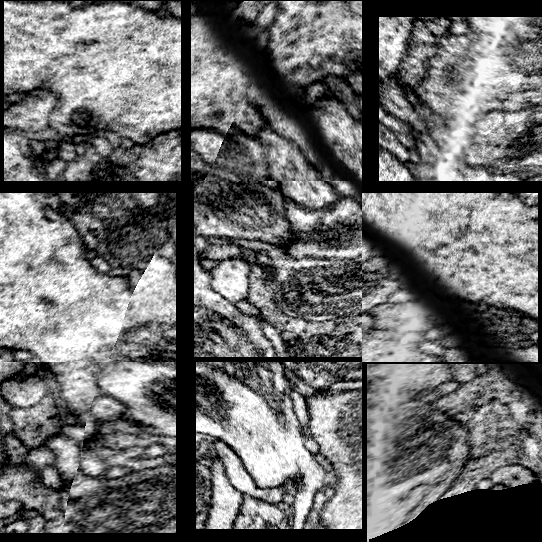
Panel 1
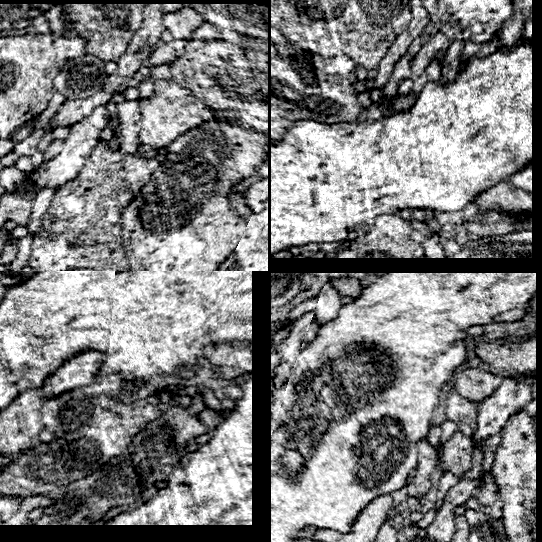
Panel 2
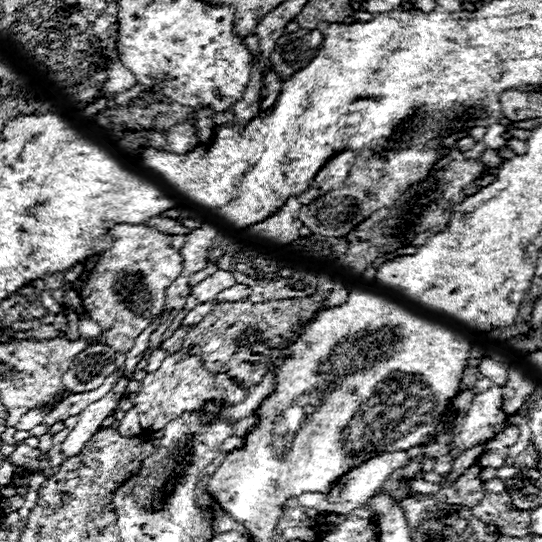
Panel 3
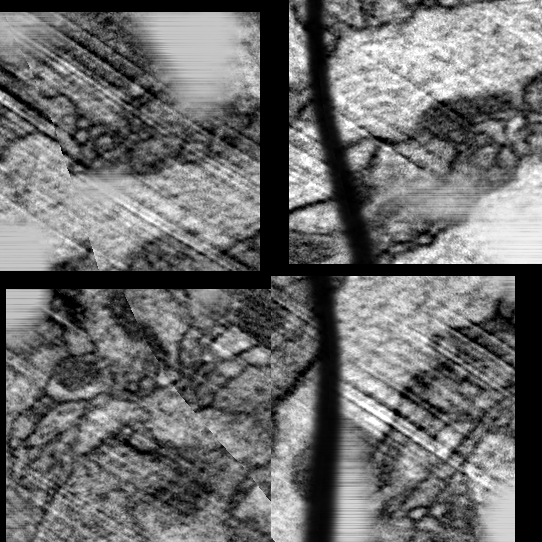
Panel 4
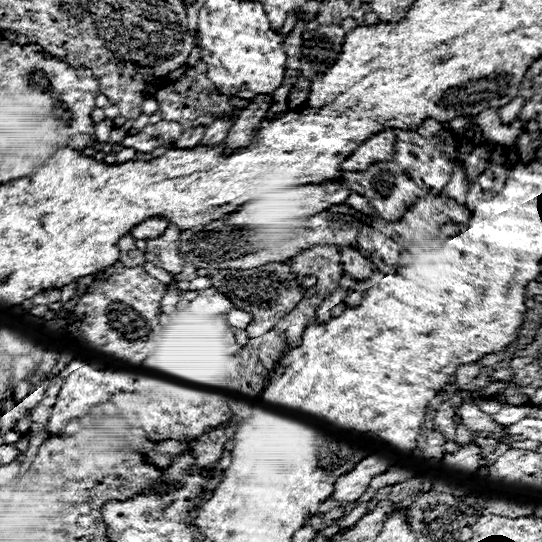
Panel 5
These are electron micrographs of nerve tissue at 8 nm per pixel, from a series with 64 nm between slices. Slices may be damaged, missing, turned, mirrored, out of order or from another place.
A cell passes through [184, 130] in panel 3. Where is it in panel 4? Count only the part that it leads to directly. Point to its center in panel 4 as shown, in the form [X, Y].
[196, 145]

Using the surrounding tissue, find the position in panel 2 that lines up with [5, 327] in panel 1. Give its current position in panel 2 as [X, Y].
[504, 304]

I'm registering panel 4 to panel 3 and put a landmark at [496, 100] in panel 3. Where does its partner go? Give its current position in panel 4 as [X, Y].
[520, 90]

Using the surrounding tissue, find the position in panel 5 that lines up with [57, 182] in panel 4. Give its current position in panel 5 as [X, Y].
[76, 202]

